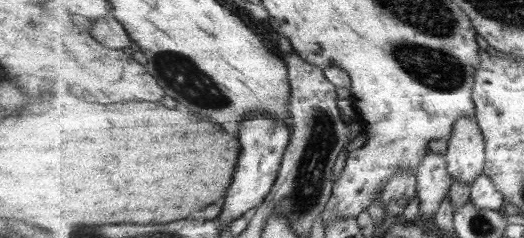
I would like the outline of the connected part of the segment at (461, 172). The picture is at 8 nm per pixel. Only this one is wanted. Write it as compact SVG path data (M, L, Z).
M476 118L458 120L452 139L447 141L445 156L450 175L464 185L475 184L485 174L487 142Z

